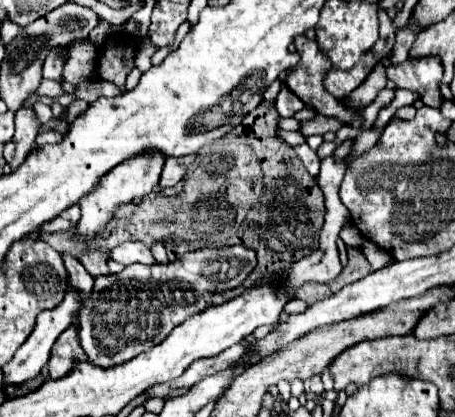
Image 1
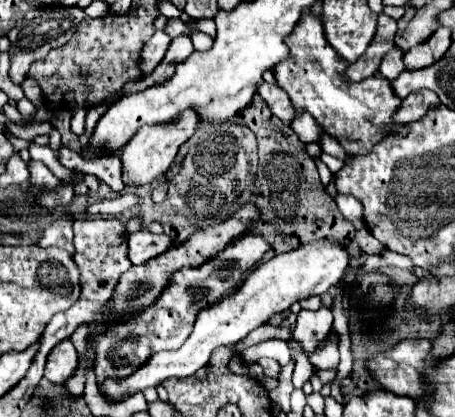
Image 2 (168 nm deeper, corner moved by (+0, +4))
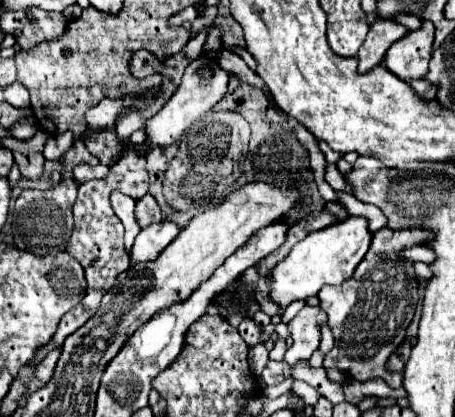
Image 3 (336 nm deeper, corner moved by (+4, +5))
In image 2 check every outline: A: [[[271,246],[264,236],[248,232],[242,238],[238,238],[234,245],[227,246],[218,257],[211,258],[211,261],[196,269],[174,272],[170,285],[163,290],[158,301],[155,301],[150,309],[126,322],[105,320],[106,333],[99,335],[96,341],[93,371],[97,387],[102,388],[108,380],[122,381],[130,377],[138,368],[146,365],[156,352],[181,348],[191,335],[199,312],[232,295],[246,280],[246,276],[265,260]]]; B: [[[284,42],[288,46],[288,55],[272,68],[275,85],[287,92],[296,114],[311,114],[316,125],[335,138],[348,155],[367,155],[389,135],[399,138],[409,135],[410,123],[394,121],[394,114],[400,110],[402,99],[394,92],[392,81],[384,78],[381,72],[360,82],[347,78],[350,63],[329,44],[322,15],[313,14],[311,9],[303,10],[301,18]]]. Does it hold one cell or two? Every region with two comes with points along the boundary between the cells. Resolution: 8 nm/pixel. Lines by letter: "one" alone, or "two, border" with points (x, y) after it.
A: one
B: one

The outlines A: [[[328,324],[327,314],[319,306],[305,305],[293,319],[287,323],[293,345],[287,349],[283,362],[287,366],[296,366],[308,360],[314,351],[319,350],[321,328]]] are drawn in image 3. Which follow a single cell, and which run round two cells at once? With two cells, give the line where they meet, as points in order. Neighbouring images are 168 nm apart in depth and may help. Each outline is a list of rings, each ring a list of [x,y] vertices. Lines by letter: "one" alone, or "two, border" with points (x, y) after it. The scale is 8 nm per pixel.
A: one

